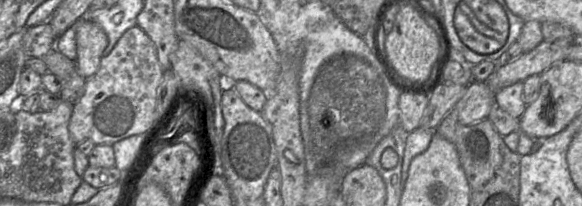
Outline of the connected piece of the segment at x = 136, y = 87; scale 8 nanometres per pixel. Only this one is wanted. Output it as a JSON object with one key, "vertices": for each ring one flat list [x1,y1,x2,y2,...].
{"vertices":[[138,25,127,29,111,52,101,58,98,71,91,77,85,78,84,93,73,106,68,126,76,146,85,139,92,140,95,145,113,145,129,136,148,132,155,121,157,90,162,76,163,68,158,60,154,42]]}

